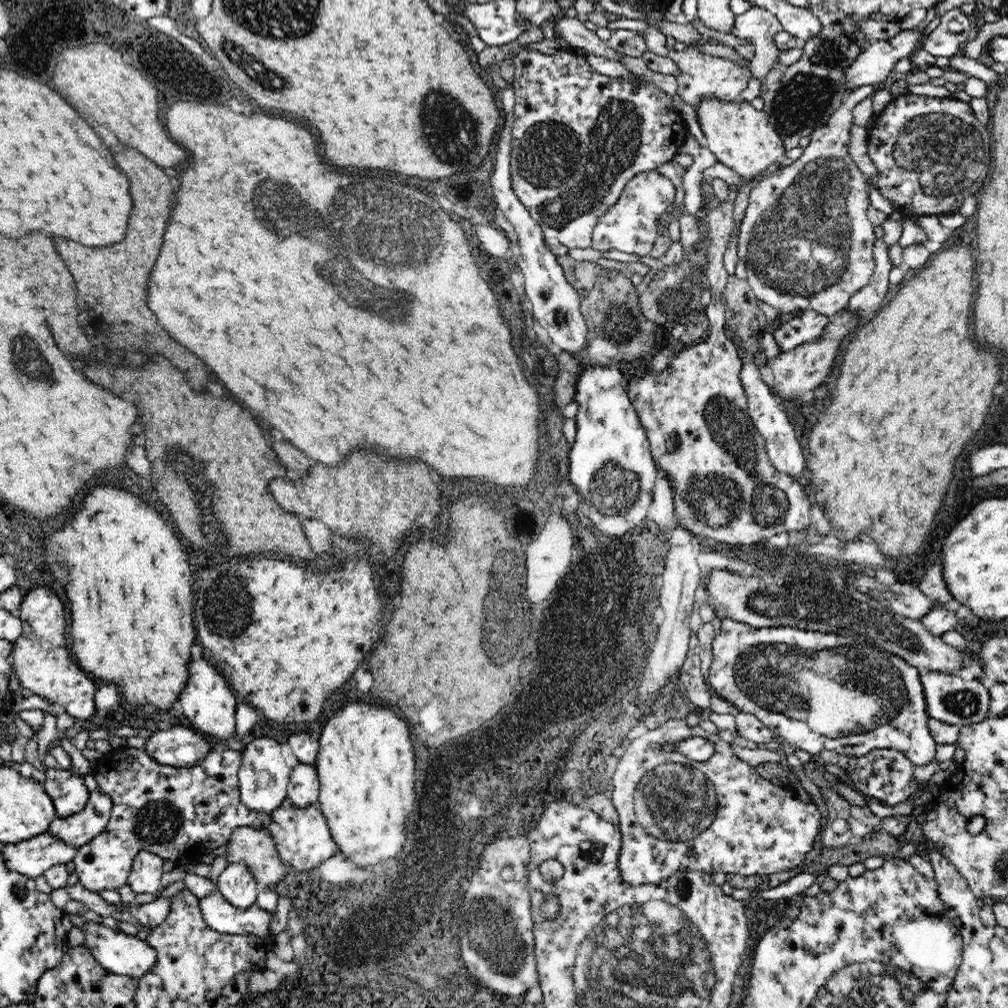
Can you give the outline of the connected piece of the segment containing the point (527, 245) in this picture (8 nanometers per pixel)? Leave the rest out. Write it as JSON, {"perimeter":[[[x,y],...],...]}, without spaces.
{"perimeter":[[[506,83],[506,87],[502,90],[502,104],[504,109],[505,122],[499,136],[499,142],[496,148],[496,158],[493,162],[493,171],[491,173],[490,182],[493,188],[493,196],[495,196],[495,202],[501,209],[504,216],[506,216],[508,222],[512,224],[517,234],[517,246],[520,248],[520,255],[517,256],[517,265],[524,273],[526,294],[530,302],[532,302],[533,316],[542,325],[542,328],[548,332],[550,340],[554,345],[561,348],[563,352],[577,353],[584,347],[585,335],[588,332],[587,322],[581,313],[581,300],[579,299],[578,292],[568,284],[567,278],[565,277],[563,266],[560,266],[559,259],[554,253],[550,251],[550,248],[544,243],[544,235],[542,233],[541,226],[538,222],[531,217],[528,209],[517,200],[516,195],[513,193],[511,185],[511,170],[510,170],[510,155],[513,147],[511,143],[511,132],[513,129],[513,121],[510,121],[508,115],[511,115],[515,108],[515,89],[512,84]]]}

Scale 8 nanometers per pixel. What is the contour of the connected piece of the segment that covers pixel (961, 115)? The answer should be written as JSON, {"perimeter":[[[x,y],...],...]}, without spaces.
{"perimeter":[[[902,93],[884,106],[877,121],[867,131],[870,140],[869,158],[879,170],[875,186],[884,198],[894,203],[895,209],[903,217],[958,213],[964,200],[975,195],[985,185],[992,169],[990,129],[975,117],[969,103],[953,96],[933,98]]]}

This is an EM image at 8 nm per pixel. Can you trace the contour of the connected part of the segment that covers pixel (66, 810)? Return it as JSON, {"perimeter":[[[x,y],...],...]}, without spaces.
{"perimeter":[[[60,767],[48,768],[45,774],[46,780],[42,785],[53,800],[58,817],[71,817],[87,805],[90,791],[88,791],[83,778],[78,774],[71,769],[65,770]]]}

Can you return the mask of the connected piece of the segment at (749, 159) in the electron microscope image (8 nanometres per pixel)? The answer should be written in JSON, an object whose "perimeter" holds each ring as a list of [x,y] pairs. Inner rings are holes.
{"perimeter":[[[703,98],[695,110],[708,140],[708,149],[714,153],[718,162],[735,170],[743,179],[751,180],[758,176],[770,164],[780,161],[782,154],[786,154],[783,139],[772,126],[768,115],[754,108],[750,102]]]}

